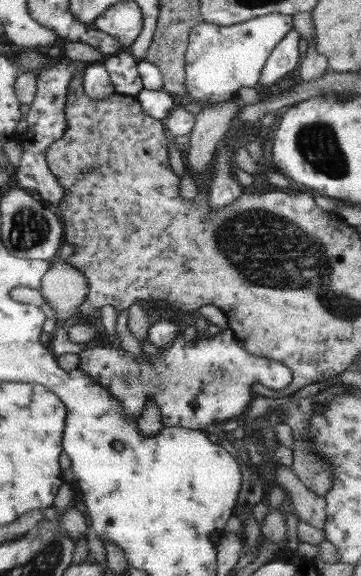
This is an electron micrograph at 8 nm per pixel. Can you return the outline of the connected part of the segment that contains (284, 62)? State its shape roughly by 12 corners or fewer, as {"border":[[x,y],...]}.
{"border":[[293,29],[274,47],[260,84],[270,86],[296,68],[299,33]]}

